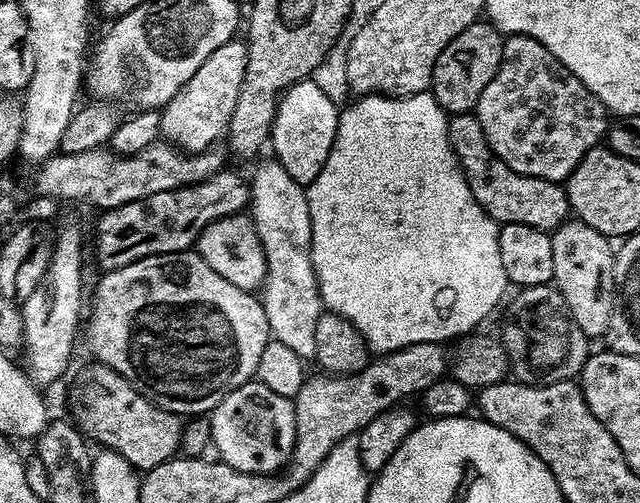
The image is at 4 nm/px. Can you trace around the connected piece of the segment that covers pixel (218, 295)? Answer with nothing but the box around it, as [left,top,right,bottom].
[85,250,272,417]

